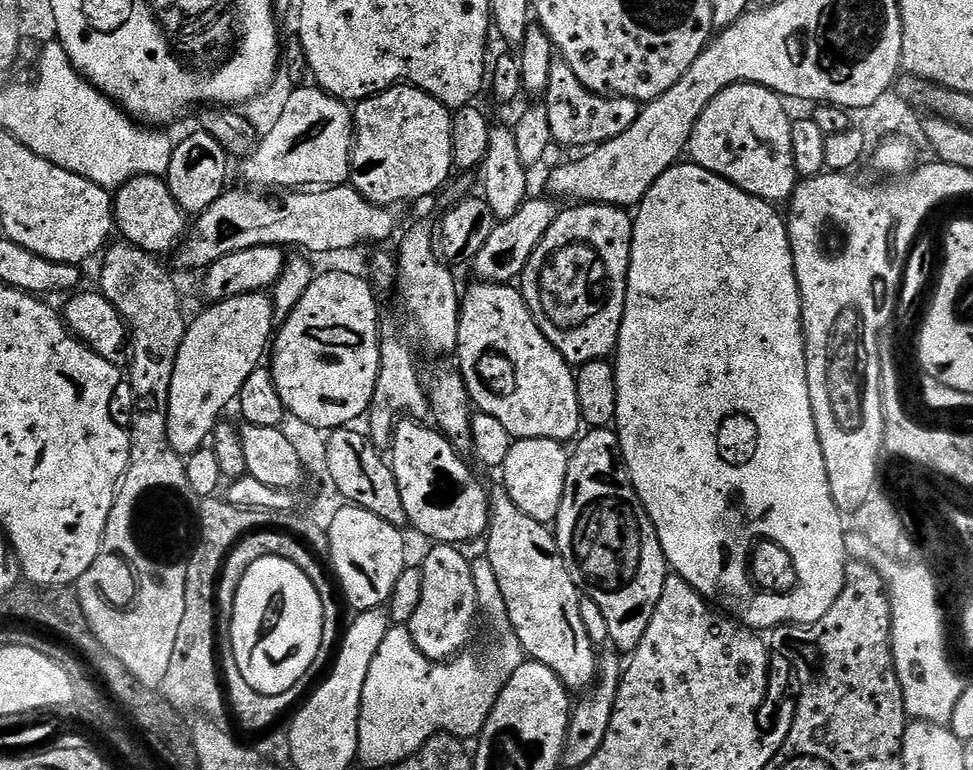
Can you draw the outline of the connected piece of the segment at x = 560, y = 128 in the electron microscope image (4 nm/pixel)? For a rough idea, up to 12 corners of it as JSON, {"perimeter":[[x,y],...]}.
{"perimeter":[[562,59],[542,103],[553,145],[591,150],[638,122],[641,101],[599,96]]}

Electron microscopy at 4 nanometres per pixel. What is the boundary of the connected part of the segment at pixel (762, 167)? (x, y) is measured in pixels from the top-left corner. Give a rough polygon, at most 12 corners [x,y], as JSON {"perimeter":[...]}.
{"perimeter":[[757,84],[722,90],[691,163],[760,200],[791,200],[793,117]]}

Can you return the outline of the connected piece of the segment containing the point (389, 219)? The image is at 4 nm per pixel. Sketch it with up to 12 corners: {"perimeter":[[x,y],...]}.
{"perimeter":[[348,184],[225,190],[176,260],[207,270],[254,246],[348,252],[395,211]]}

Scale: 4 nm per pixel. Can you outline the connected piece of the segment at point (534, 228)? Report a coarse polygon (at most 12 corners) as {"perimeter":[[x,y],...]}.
{"perimeter":[[529,198],[497,223],[470,267],[477,281],[519,281],[561,214]]}

